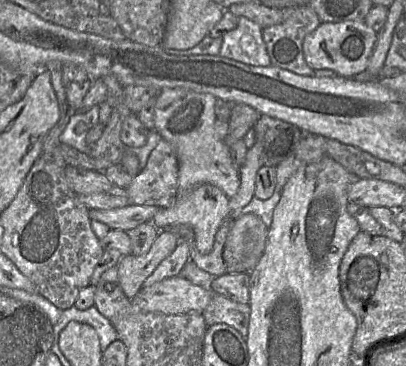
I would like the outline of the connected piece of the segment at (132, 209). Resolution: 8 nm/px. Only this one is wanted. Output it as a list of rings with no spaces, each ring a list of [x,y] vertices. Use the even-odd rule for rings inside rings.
[[[129,205],[110,210],[93,209],[89,211],[89,216],[91,220],[100,221],[110,229],[127,231],[152,221],[160,210],[158,206]]]

